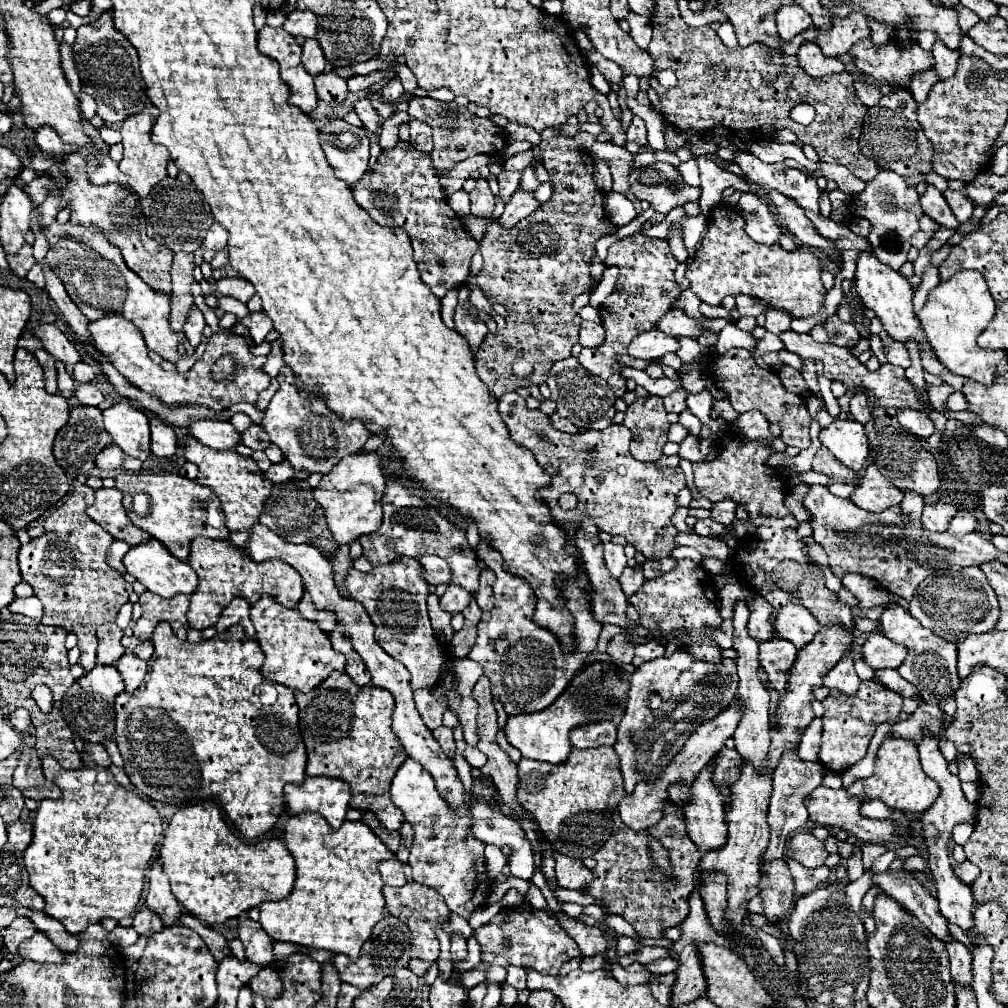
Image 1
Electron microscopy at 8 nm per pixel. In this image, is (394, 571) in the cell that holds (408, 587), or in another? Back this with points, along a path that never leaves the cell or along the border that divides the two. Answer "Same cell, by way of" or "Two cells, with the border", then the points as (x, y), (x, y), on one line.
Same cell, by way of (401, 579)

